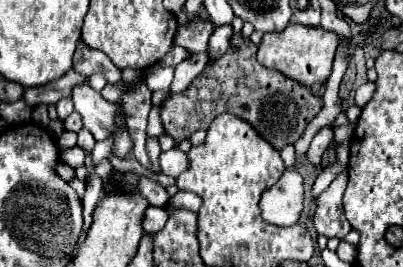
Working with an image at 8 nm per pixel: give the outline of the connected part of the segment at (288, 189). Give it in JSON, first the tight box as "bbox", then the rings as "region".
{"bbox":[262,169,302,225],"region":[[[286,169],[284,175],[262,193],[262,219],[272,225],[294,225],[302,213],[302,177],[296,169]]]}

